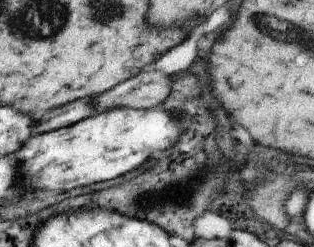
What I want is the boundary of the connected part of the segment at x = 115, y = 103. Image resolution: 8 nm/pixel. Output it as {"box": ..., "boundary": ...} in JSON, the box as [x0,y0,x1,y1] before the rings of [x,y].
{"box":[93,70,171,114],"boundary":[[[159,70],[141,72],[139,76],[93,98],[93,112],[97,114],[109,109],[152,109],[160,106],[169,96],[171,85],[169,78]]]}

